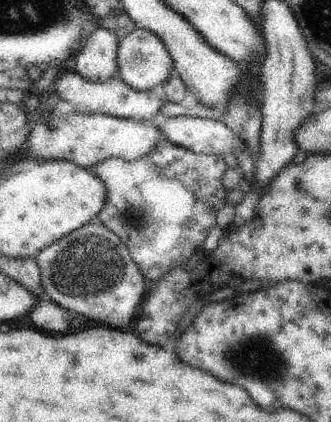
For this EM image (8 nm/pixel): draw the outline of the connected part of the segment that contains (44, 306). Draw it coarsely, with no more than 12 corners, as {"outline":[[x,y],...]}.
{"outline":[[44,298],[28,316],[45,333],[63,333],[76,314]]}

